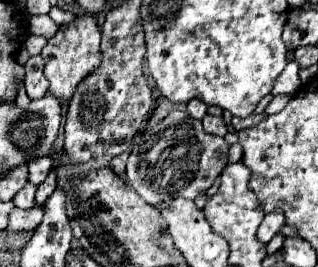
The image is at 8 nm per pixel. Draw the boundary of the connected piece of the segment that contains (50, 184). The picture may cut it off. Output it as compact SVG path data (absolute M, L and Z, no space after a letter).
M51 170L51 172L49 172L49 176L47 176L47 180L45 180L43 184L39 184L39 186L37 186L35 202L37 202L39 206L43 206L43 204L45 204L45 200L53 194L53 190L55 190L55 182L57 182L57 178L55 178L55 170Z

